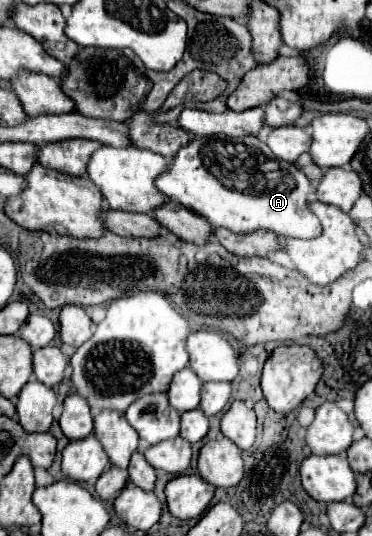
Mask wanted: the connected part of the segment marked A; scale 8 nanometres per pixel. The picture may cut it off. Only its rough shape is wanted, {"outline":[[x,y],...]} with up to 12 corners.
{"outline":[[196,137],[156,187],[240,235],[312,239],[316,189],[256,137]]}

